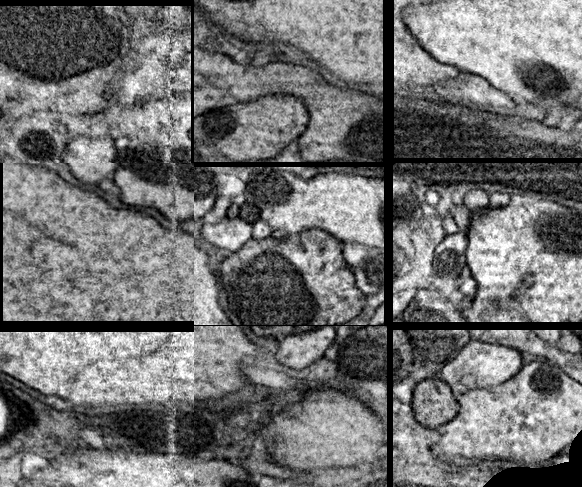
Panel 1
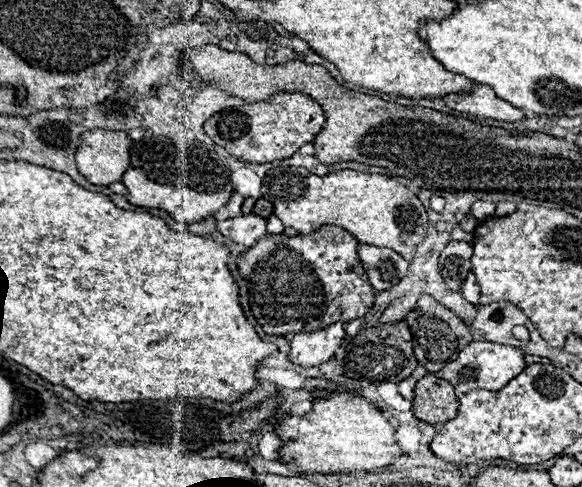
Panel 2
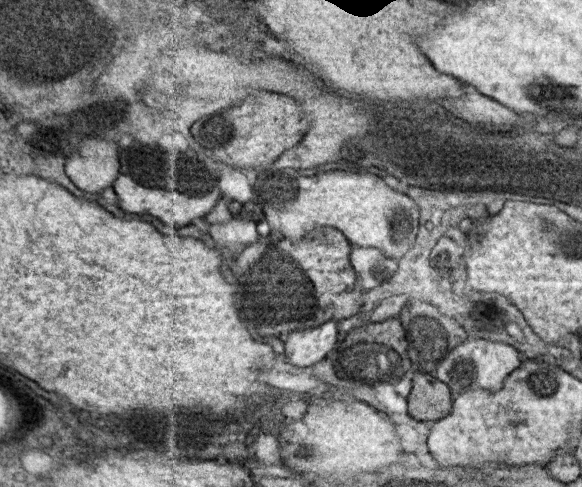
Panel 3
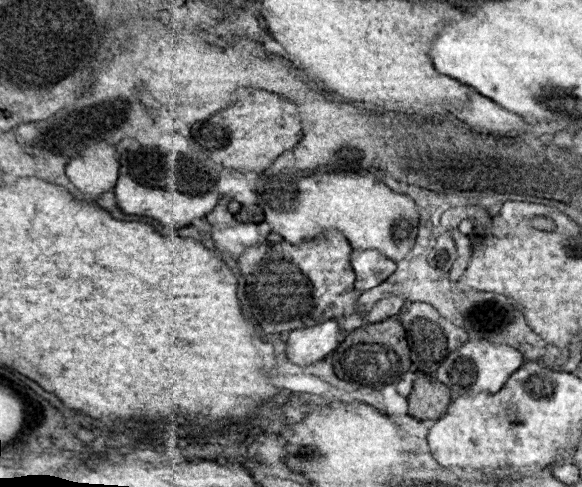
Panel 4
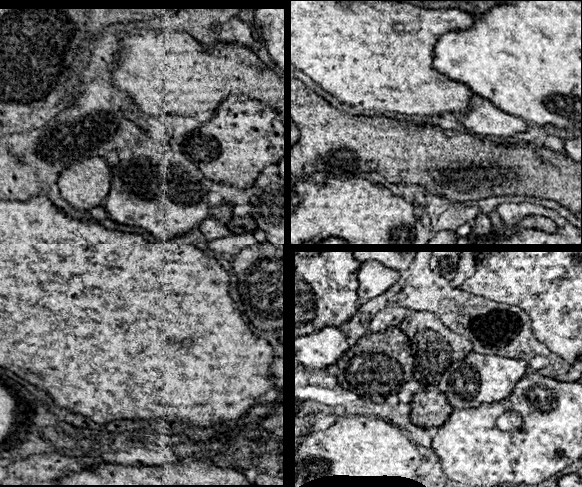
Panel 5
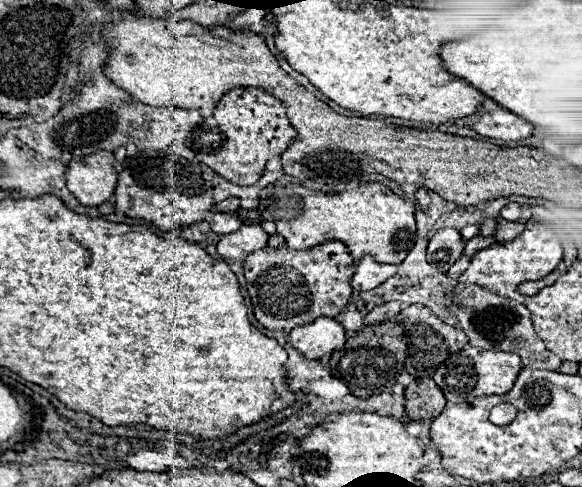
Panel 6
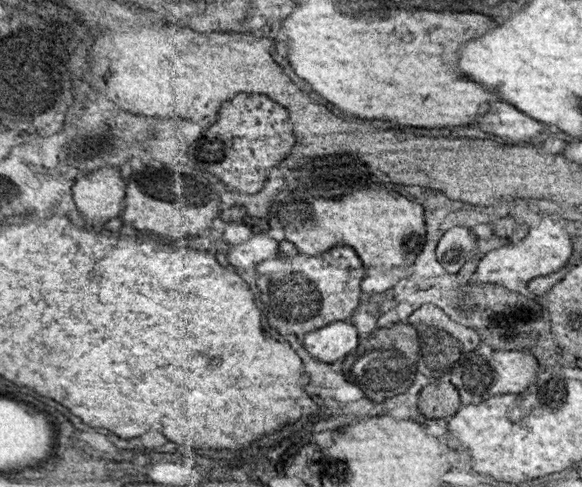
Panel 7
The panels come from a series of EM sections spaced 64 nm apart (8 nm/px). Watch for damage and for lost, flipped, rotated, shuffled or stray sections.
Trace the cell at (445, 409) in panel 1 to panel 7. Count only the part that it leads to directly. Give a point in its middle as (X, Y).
(438, 401)

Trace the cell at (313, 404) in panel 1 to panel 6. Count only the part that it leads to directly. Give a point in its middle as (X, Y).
(363, 461)

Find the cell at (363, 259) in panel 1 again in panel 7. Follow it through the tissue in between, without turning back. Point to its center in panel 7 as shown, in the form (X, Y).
(378, 282)

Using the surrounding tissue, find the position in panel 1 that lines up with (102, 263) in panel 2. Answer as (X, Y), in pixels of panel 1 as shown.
(95, 264)

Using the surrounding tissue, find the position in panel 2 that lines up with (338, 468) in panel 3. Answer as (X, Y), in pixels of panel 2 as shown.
(342, 468)

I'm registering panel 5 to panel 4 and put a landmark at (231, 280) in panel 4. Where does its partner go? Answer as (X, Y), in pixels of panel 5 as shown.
(222, 278)

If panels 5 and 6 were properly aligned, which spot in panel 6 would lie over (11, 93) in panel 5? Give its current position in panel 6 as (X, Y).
(19, 84)

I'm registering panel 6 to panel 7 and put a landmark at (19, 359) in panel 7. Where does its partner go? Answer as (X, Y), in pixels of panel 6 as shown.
(6, 342)

